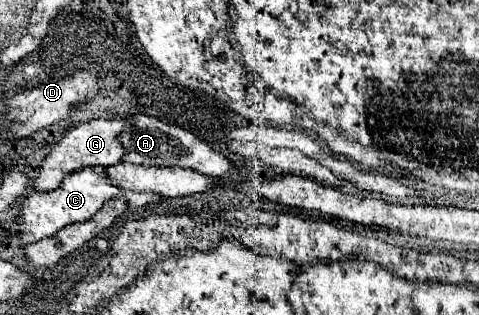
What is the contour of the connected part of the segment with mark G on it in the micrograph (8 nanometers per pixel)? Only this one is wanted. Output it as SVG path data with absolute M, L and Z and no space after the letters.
M91 119L87 123L81 123L73 129L69 129L65 133L65 137L59 143L55 143L51 153L41 161L39 177L33 181L35 191L47 193L47 191L57 189L65 175L69 175L69 173L73 173L75 169L81 169L81 167L95 167L95 165L109 167L109 165L119 163L125 149L117 141L117 135L127 127L129 125L127 125L125 119Z

